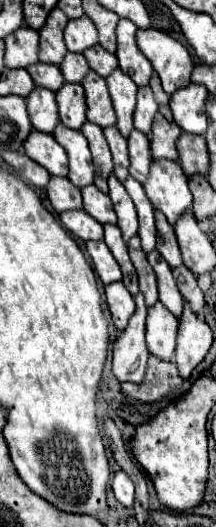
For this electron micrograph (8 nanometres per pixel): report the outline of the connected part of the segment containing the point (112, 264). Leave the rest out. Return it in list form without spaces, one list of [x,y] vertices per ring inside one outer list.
[[[103,240],[87,242],[87,252],[89,252],[89,256],[93,260],[93,268],[99,274],[103,284],[111,284],[111,282],[121,280],[121,270],[117,266],[113,254],[109,254],[109,250],[107,250]]]

